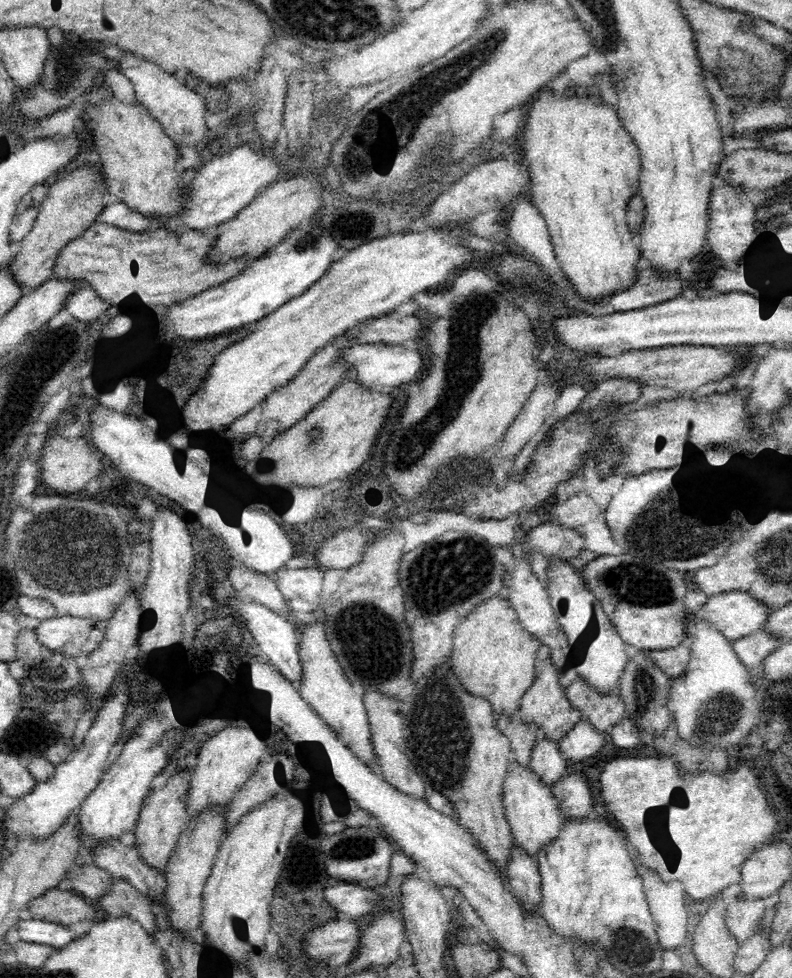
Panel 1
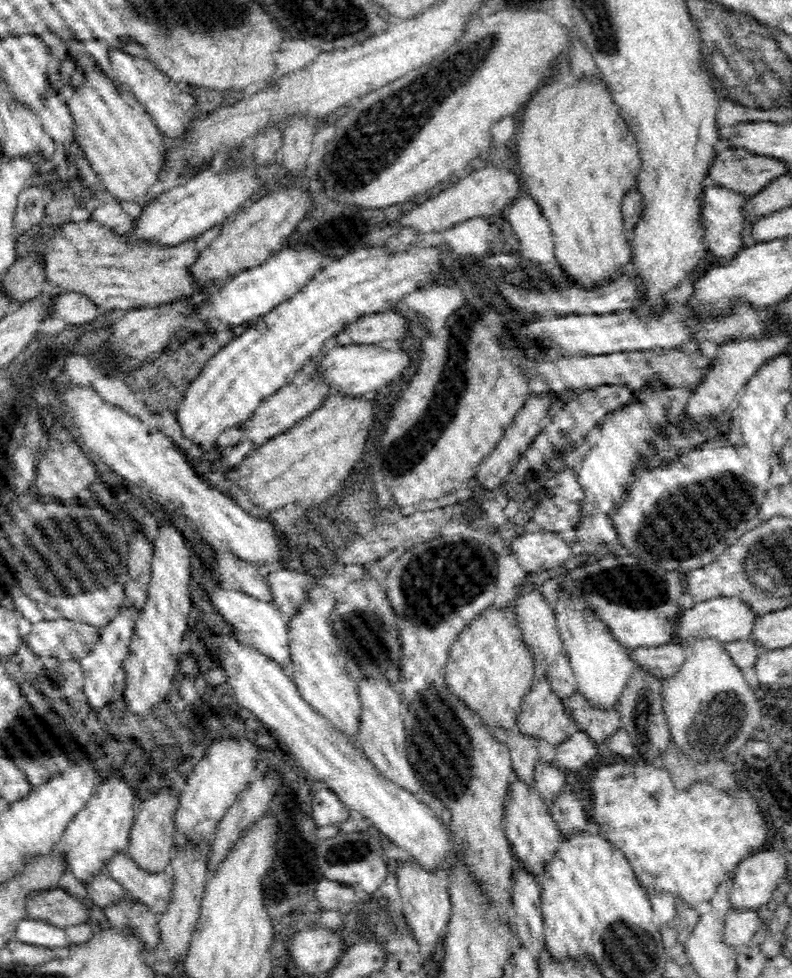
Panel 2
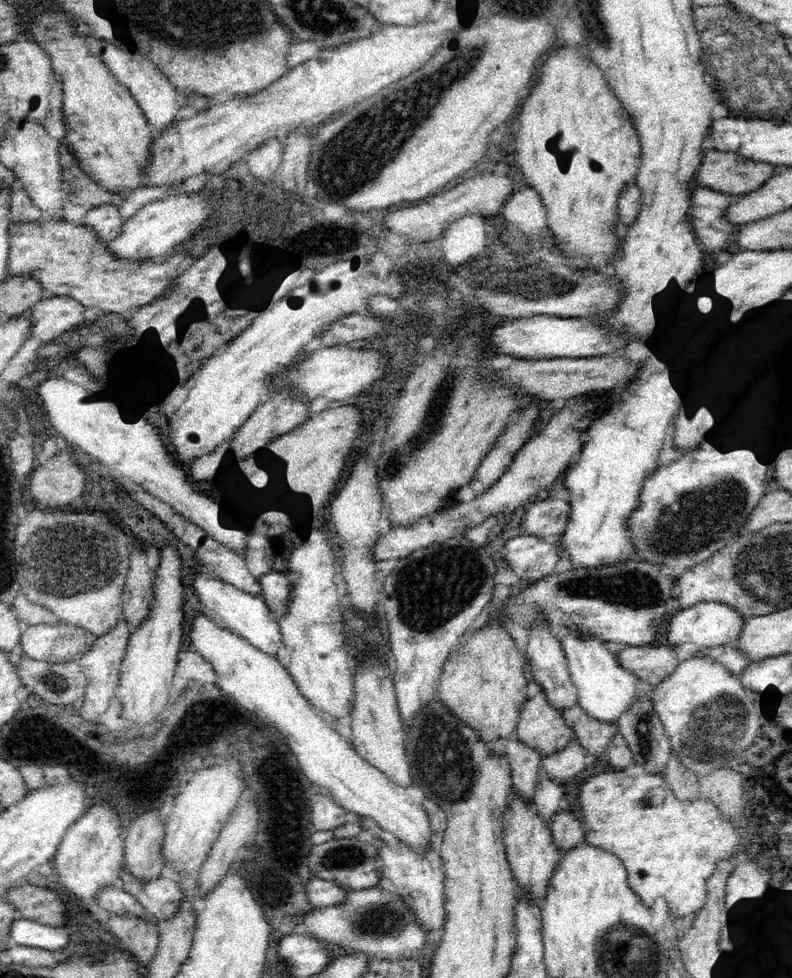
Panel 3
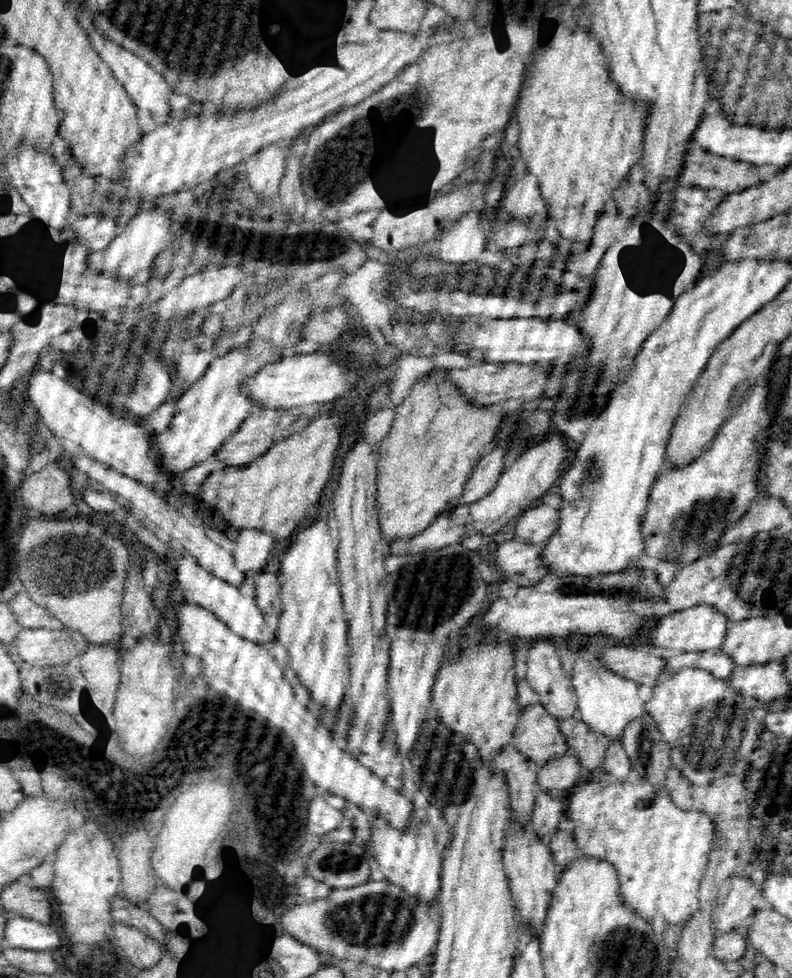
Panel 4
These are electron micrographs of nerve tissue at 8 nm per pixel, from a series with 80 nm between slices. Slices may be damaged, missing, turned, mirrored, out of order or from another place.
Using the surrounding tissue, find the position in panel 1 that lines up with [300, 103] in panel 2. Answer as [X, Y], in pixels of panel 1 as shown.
[300, 103]

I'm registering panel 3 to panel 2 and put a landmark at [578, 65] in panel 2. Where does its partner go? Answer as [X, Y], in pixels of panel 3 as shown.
[578, 65]

